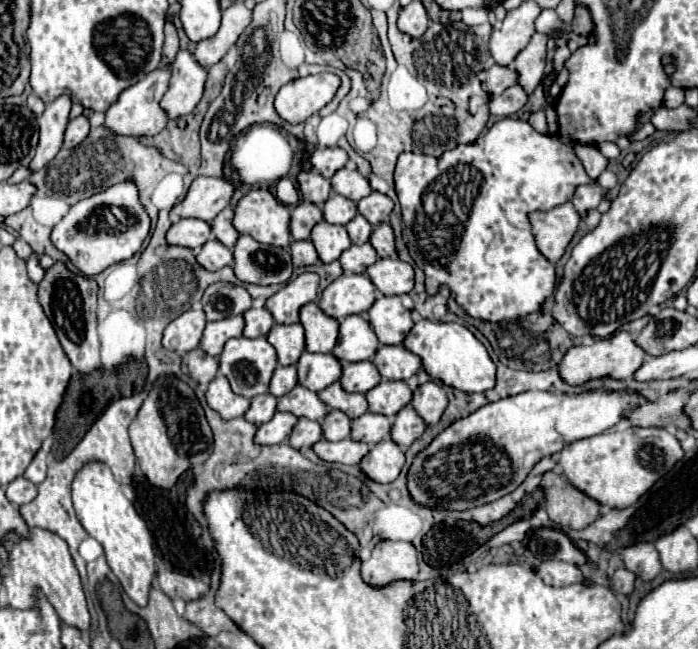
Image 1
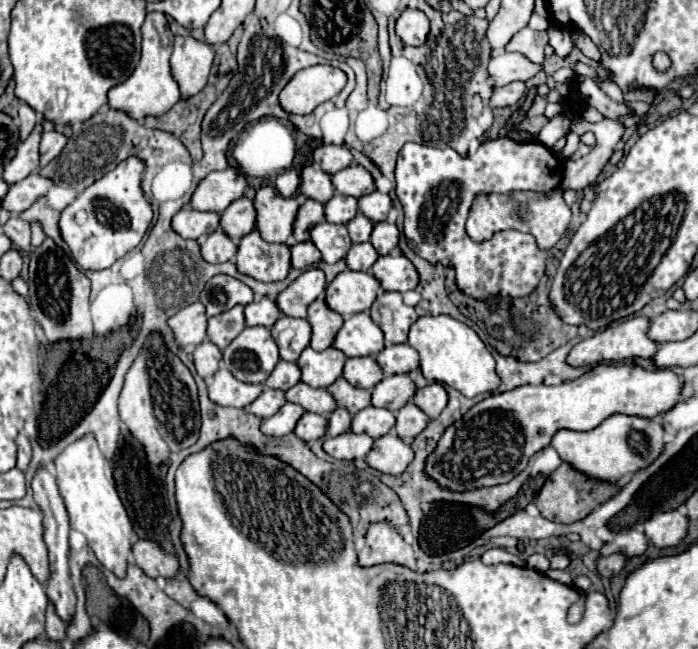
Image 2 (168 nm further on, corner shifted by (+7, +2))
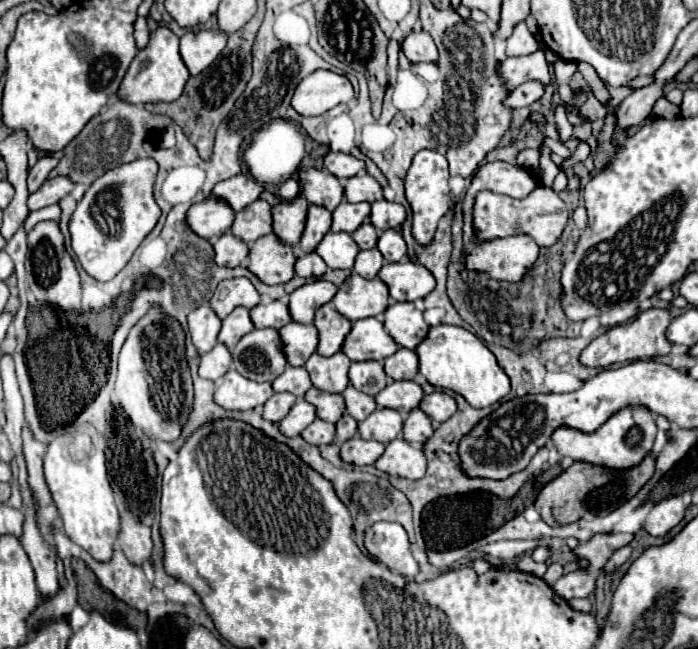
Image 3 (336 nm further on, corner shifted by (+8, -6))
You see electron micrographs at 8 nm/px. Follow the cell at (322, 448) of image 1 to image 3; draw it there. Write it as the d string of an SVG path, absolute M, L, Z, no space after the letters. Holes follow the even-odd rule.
M353 436L351 440L343 442L341 446L341 458L349 464L365 466L365 464L375 464L377 458L385 452L385 446L375 440L363 440L359 436Z

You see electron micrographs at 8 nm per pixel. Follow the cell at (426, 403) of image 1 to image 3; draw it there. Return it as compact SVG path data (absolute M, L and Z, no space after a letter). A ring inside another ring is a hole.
M433 392L433 394L427 394L423 396L421 400L421 410L435 422L435 424L441 424L445 422L447 418L451 418L455 414L455 400L445 394L445 392Z

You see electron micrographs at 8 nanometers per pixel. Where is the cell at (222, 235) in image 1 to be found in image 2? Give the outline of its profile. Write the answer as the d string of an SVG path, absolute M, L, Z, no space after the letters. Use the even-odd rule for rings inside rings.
M250 198L234 200L222 214L220 214L220 228L226 232L230 240L240 240L248 232L254 230L254 208Z

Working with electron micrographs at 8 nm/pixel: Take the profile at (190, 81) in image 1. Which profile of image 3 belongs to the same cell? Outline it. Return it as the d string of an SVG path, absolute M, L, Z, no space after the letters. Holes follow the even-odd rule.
M219 28L187 32L181 38L181 56L189 72L195 76L221 54L225 44L227 44L227 34L221 32Z

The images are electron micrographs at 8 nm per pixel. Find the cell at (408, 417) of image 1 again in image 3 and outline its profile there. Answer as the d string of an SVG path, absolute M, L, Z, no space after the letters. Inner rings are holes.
M415 408L413 412L409 412L409 416L407 416L405 424L403 424L403 436L405 436L405 440L423 444L431 434L433 434L431 418L423 410L419 410L419 408Z

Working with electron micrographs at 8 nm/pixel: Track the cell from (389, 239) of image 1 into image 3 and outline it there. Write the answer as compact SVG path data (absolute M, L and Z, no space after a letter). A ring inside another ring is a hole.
M385 230L379 236L377 248L381 250L381 254L387 262L399 262L407 254L407 244L405 244L401 232L397 232L397 230Z

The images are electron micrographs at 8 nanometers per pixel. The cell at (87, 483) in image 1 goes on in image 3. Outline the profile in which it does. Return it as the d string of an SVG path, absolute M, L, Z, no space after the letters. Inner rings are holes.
M57 440L49 444L43 456L43 472L53 502L63 518L65 534L75 544L85 548L95 560L109 560L119 532L119 512L113 500L113 488L107 478L105 454L101 454L101 458L91 458L91 462L73 462L67 454L67 448L63 446L63 440Z

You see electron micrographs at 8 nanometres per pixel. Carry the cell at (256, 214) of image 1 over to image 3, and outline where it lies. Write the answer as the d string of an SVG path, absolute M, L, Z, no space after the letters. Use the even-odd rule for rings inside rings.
M297 196L293 200L283 200L281 204L273 206L273 232L285 240L285 244L295 246L303 234L305 220L307 220L309 202L305 196Z

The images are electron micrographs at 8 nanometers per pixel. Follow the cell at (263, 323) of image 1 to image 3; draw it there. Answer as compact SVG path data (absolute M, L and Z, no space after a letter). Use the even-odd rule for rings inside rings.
M273 300L269 304L257 304L251 310L251 320L255 328L283 328L291 322L289 306L285 300Z

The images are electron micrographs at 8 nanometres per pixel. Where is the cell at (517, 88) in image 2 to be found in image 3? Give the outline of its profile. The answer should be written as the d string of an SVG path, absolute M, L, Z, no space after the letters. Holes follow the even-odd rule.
M529 80L529 82L517 86L509 94L509 98L505 100L505 104L509 108L523 108L523 106L529 106L535 100L539 100L543 94L545 94L545 84L543 82L537 82L537 80Z

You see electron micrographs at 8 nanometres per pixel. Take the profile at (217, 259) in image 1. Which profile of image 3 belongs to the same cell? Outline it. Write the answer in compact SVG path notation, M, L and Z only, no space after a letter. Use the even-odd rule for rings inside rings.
M225 232L217 242L215 242L215 262L221 266L241 266L243 260L249 254L249 246L247 242L243 242L241 238L233 236L231 232Z

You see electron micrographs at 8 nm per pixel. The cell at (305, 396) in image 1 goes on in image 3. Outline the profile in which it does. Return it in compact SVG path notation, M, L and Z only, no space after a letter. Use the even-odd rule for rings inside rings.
M311 388L305 394L305 400L309 400L317 408L317 418L321 418L325 422L335 424L345 412L345 400L341 394L331 394L331 392L323 392L319 388Z

